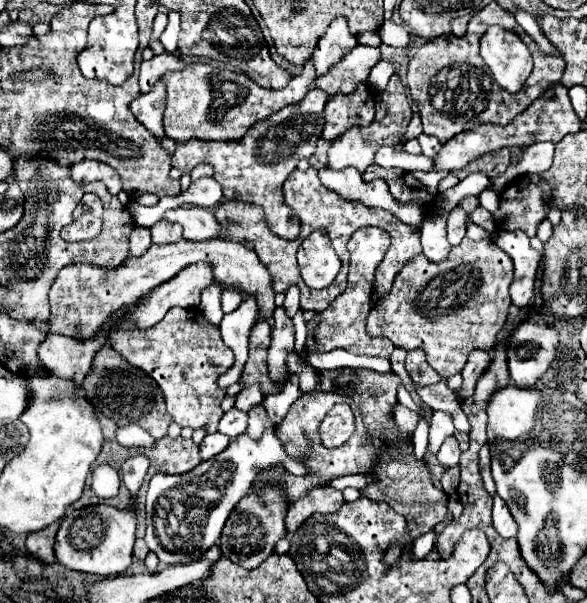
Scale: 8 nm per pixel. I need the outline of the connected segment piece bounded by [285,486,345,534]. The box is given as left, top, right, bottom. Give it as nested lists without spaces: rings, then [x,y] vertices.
[[[319,486],[313,488],[311,492],[307,492],[307,496],[299,498],[295,504],[289,506],[287,510],[287,532],[295,532],[299,528],[299,524],[303,524],[303,520],[307,520],[311,514],[329,514],[341,508],[343,504],[343,494],[331,486]]]

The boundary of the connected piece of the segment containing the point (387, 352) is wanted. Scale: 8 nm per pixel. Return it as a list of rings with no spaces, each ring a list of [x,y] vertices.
[[[361,228],[357,230],[349,244],[349,282],[347,290],[333,300],[333,304],[321,312],[307,324],[307,352],[331,352],[335,348],[345,348],[353,354],[367,354],[367,356],[383,356],[389,358],[393,352],[393,344],[387,338],[373,338],[365,332],[365,320],[371,310],[371,294],[373,294],[373,272],[383,260],[389,248],[389,236],[381,228]]]

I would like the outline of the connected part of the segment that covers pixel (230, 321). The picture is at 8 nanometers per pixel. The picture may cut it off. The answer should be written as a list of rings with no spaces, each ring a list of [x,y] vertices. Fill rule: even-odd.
[[[245,300],[245,302],[241,302],[239,308],[224,315],[219,324],[219,329],[223,341],[235,354],[235,364],[229,372],[225,372],[219,378],[219,386],[227,388],[239,378],[239,374],[243,370],[243,364],[247,362],[249,332],[259,320],[261,320],[261,314],[259,314],[259,306],[257,306],[255,300]]]

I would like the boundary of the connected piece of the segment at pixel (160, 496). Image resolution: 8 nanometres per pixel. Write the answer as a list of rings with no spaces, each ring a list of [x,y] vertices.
[[[273,426],[265,428],[259,440],[249,438],[249,434],[241,434],[241,436],[233,438],[231,444],[219,456],[215,456],[215,458],[211,458],[207,462],[201,462],[191,472],[185,472],[185,474],[179,474],[179,476],[155,474],[151,478],[151,482],[149,482],[147,500],[145,500],[145,508],[147,508],[147,534],[145,534],[145,542],[147,542],[149,550],[159,558],[159,562],[163,562],[167,566],[171,566],[171,564],[187,564],[191,560],[199,560],[213,544],[217,544],[225,520],[229,518],[229,514],[233,512],[237,502],[251,490],[251,484],[255,482],[259,472],[265,472],[271,466],[283,466],[287,472],[291,472],[295,476],[307,476],[309,474],[309,470],[297,458],[291,458],[285,452],[283,442],[275,434]]]

